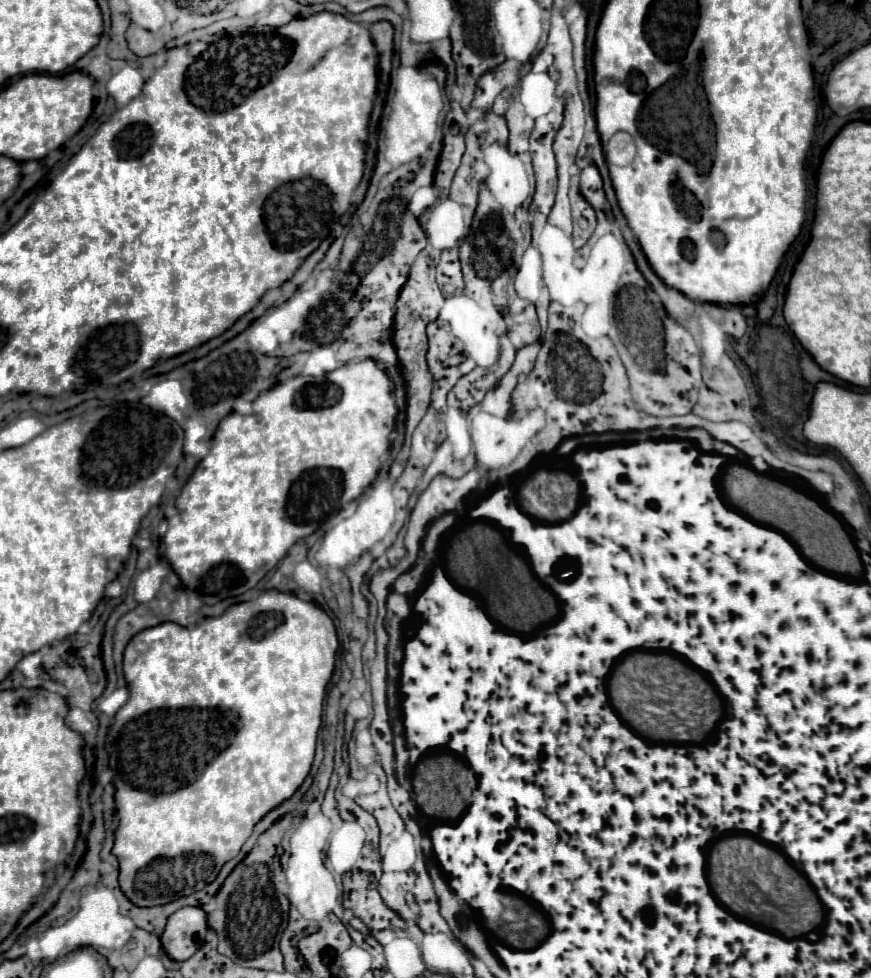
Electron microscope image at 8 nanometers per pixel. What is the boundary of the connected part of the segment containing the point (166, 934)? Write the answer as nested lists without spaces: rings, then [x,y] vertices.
[[[183,907],[169,915],[169,923],[161,935],[161,945],[169,959],[185,961],[203,943],[209,931],[207,915],[201,907]]]

